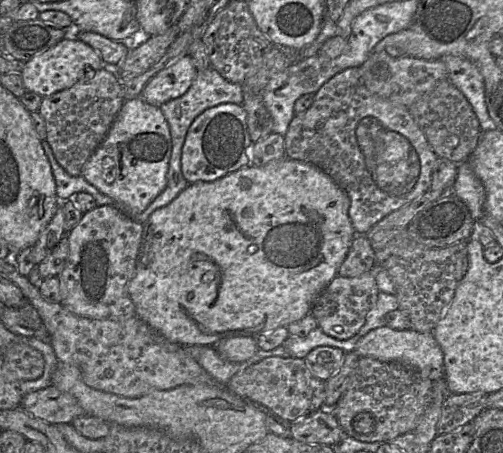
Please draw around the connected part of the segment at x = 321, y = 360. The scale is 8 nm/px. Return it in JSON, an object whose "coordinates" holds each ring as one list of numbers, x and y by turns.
{"coordinates":[[318,346,311,350,305,357,305,362,311,373,326,381,341,368,346,353,332,346]]}

